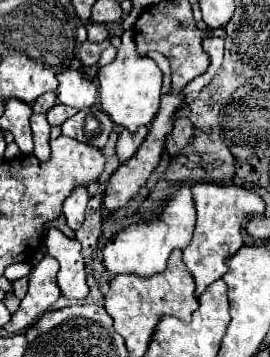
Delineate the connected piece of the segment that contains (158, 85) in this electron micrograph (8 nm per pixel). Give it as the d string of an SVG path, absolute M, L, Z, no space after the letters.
M126 30L122 34L122 46L114 62L102 66L98 70L98 96L102 110L112 118L114 124L136 132L140 126L148 126L152 118L160 110L162 96L162 72L160 68L146 56L140 56L134 46L134 32Z

